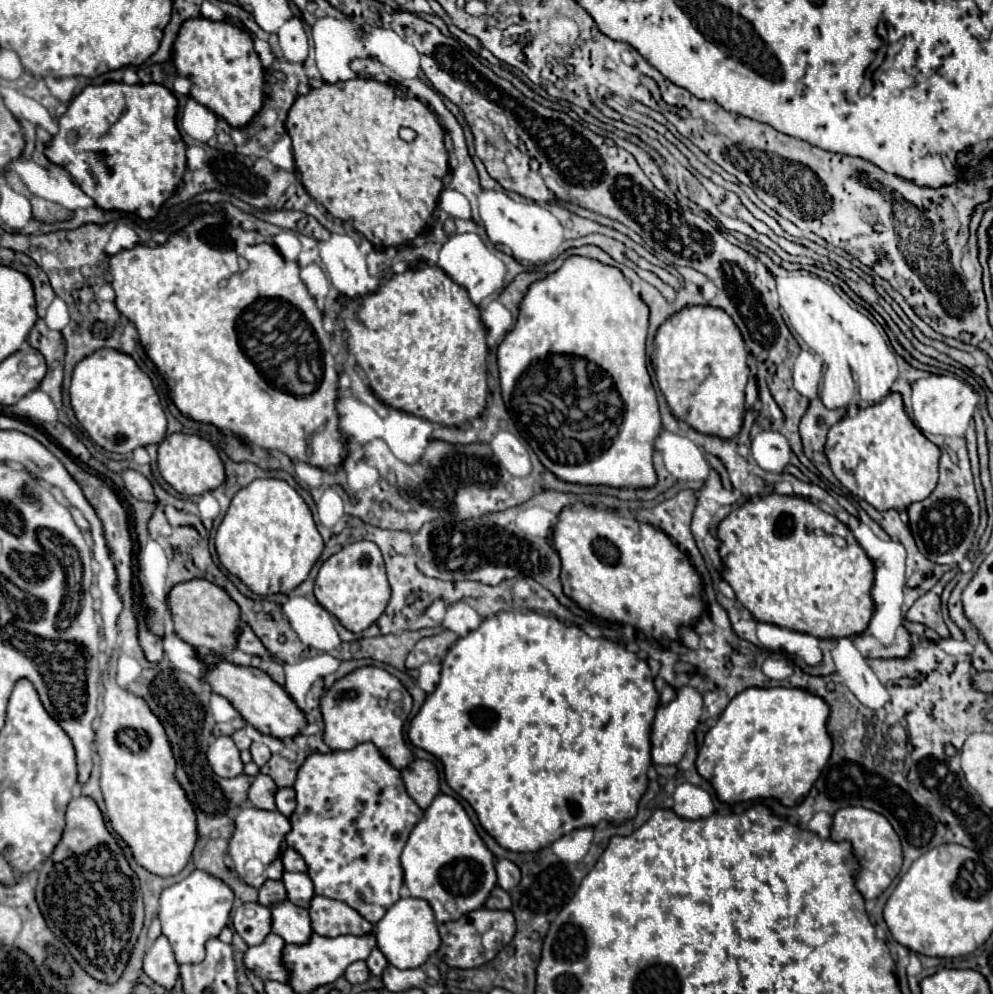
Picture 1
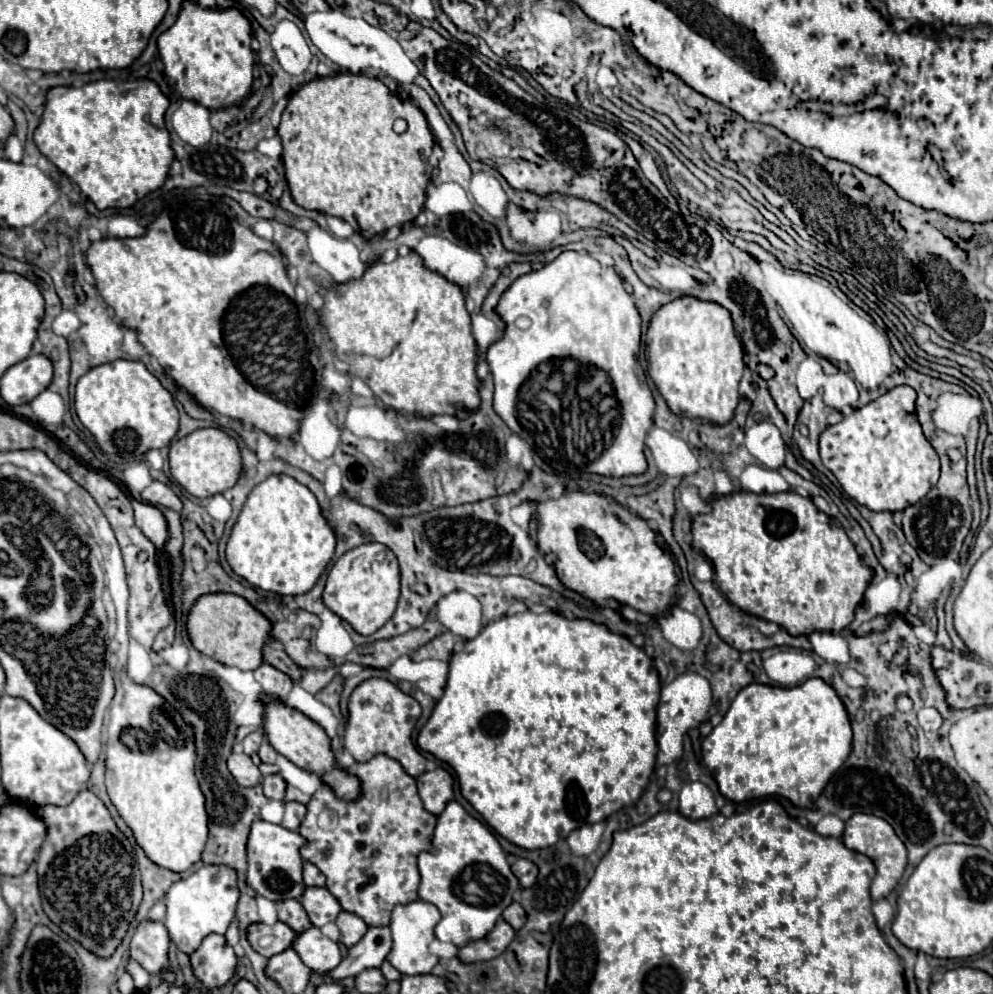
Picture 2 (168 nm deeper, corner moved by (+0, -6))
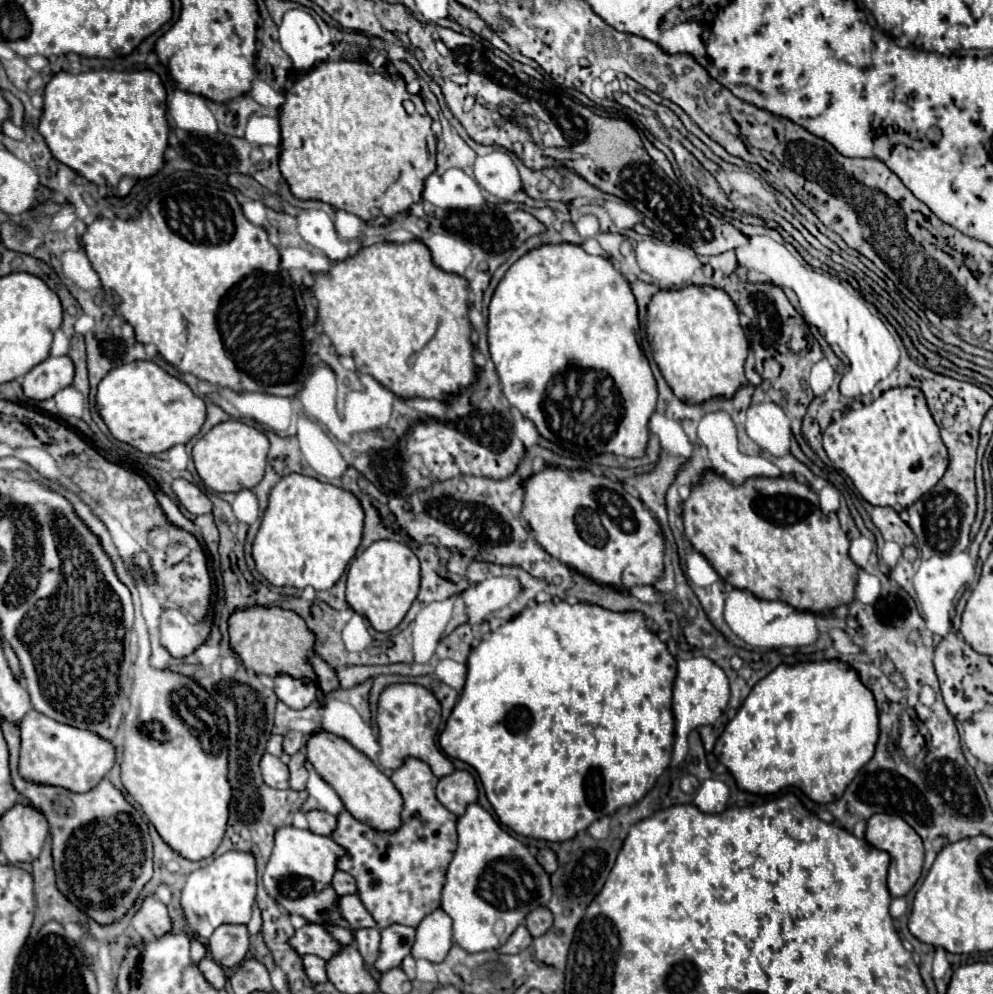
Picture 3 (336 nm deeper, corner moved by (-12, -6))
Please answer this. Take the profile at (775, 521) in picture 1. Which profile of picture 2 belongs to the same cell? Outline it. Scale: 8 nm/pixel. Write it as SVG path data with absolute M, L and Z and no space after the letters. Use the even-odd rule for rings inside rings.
M738 489L738 491L732 491L730 495L714 497L708 503L712 507L712 513L694 515L690 535L692 535L692 543L698 543L704 557L712 563L712 567L714 567L714 583L720 587L720 591L726 595L726 599L730 603L734 603L742 611L752 611L752 615L760 615L766 621L778 623L790 635L806 635L808 631L840 631L840 629L846 629L854 621L854 609L856 609L856 605L862 603L864 591L868 587L868 581L872 579L872 571L868 567L864 567L864 563L862 563L860 555L856 553L854 545L850 543L846 531L842 527L836 527L828 515L820 513L810 499L800 497L796 491L760 493L760 495L756 495L756 493L750 493L750 491L740 491Z

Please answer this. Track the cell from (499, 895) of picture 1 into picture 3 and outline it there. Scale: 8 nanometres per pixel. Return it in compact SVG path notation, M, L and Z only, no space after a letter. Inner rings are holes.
M538 907L536 911L530 911L526 915L524 925L528 927L528 931L530 931L532 937L538 937L538 935L542 935L542 933L546 933L550 929L552 921L554 919L552 919L552 913L548 911L548 907Z

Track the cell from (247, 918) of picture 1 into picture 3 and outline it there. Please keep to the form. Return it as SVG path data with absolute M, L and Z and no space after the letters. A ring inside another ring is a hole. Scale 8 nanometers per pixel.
M306 923L302 929L298 929L292 935L292 949L298 955L318 955L322 959L330 959L332 955L336 955L340 951L340 943L334 941L328 931L322 925L314 925L314 923Z

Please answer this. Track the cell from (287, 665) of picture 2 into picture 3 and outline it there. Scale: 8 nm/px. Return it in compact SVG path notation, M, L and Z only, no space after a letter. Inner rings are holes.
M316 653L308 655L308 663L314 667L314 671L316 671L316 683L318 683L318 687L322 689L324 695L328 695L330 691L338 689L336 673L334 673L334 669L332 669L328 663L324 663Z

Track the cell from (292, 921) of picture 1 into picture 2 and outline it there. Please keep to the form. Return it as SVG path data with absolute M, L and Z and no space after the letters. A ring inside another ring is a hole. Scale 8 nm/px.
M310 927L308 931L300 933L296 937L296 943L292 945L292 949L300 955L304 965L310 967L312 973L318 973L318 975L330 973L342 961L338 943L324 937L318 927Z

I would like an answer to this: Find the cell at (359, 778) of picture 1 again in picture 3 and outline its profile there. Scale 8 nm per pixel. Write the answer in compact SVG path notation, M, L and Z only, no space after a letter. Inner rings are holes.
M414 757L404 759L404 763L392 771L390 779L404 799L402 825L398 829L392 833L378 831L354 819L348 811L342 811L336 831L332 831L330 837L346 849L336 867L356 879L358 897L378 927L390 927L394 923L416 927L424 915L440 907L444 871L456 849L458 817L436 799L434 789L438 777L424 761Z

